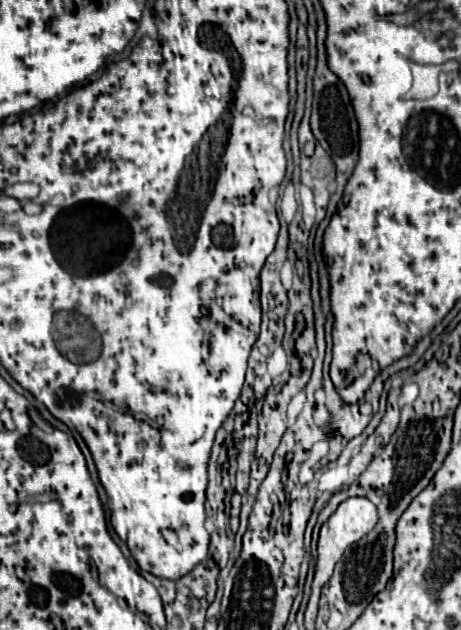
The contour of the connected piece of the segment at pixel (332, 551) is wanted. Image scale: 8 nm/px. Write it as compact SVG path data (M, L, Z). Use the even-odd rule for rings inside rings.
M346 498L338 510L328 518L328 522L324 522L324 526L320 528L320 540L318 540L318 560L316 560L316 574L314 574L314 582L312 582L312 596L308 602L306 612L318 612L318 604L312 604L312 600L316 600L316 596L320 596L322 586L330 580L334 564L332 560L340 560L344 550L354 544L356 540L360 540L364 534L368 534L374 524L378 522L378 510L376 506L368 500L368 498Z

